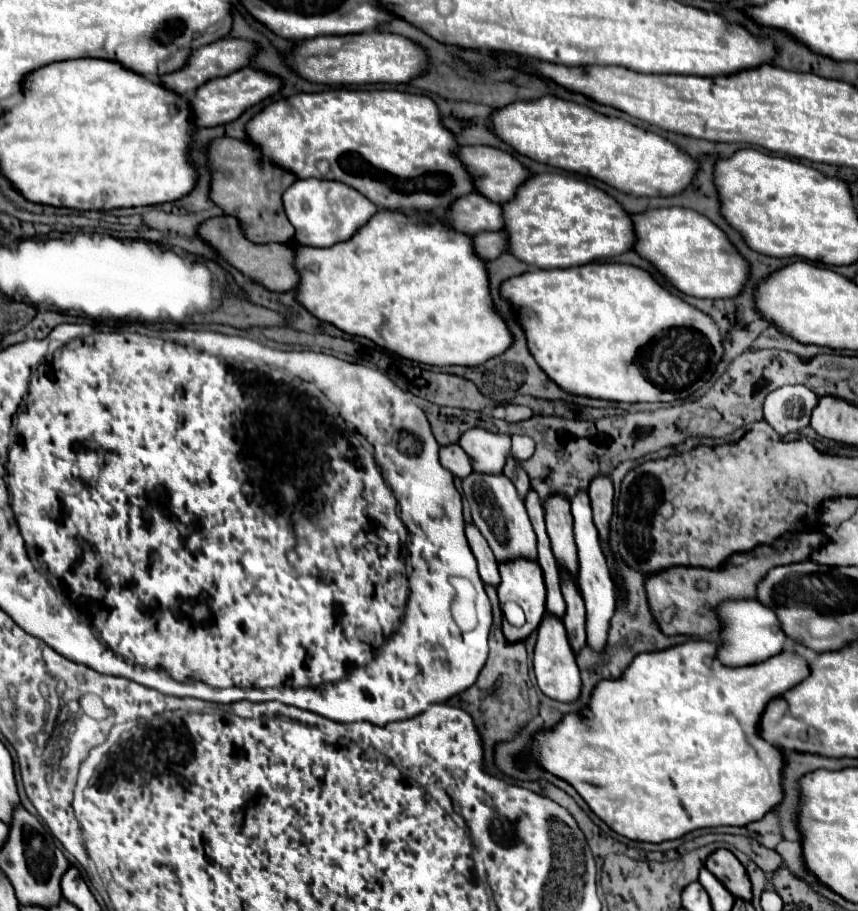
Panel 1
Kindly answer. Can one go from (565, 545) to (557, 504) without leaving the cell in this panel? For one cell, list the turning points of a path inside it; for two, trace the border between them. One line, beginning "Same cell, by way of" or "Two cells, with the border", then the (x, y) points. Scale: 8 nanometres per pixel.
Same cell, by way of (562, 525)

